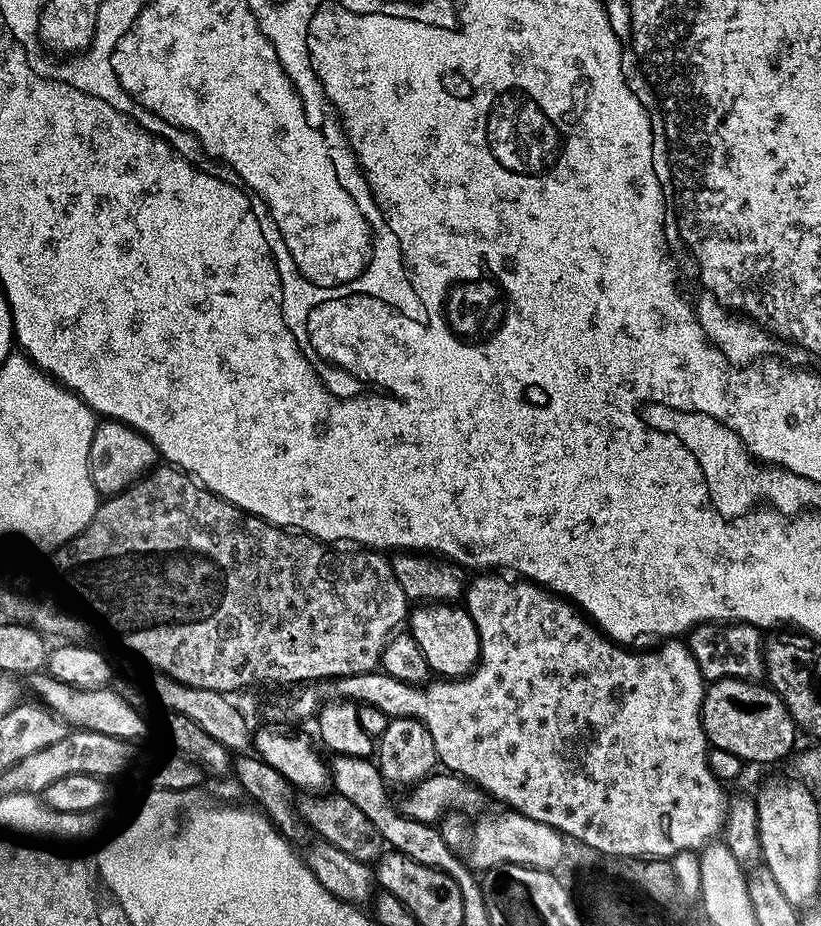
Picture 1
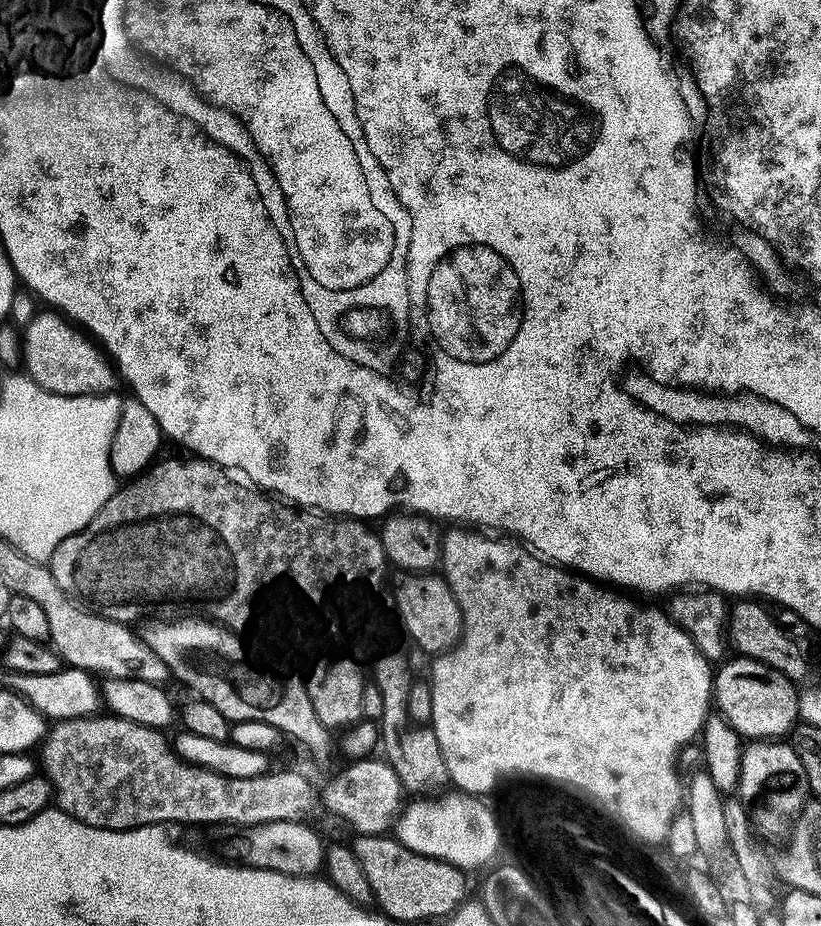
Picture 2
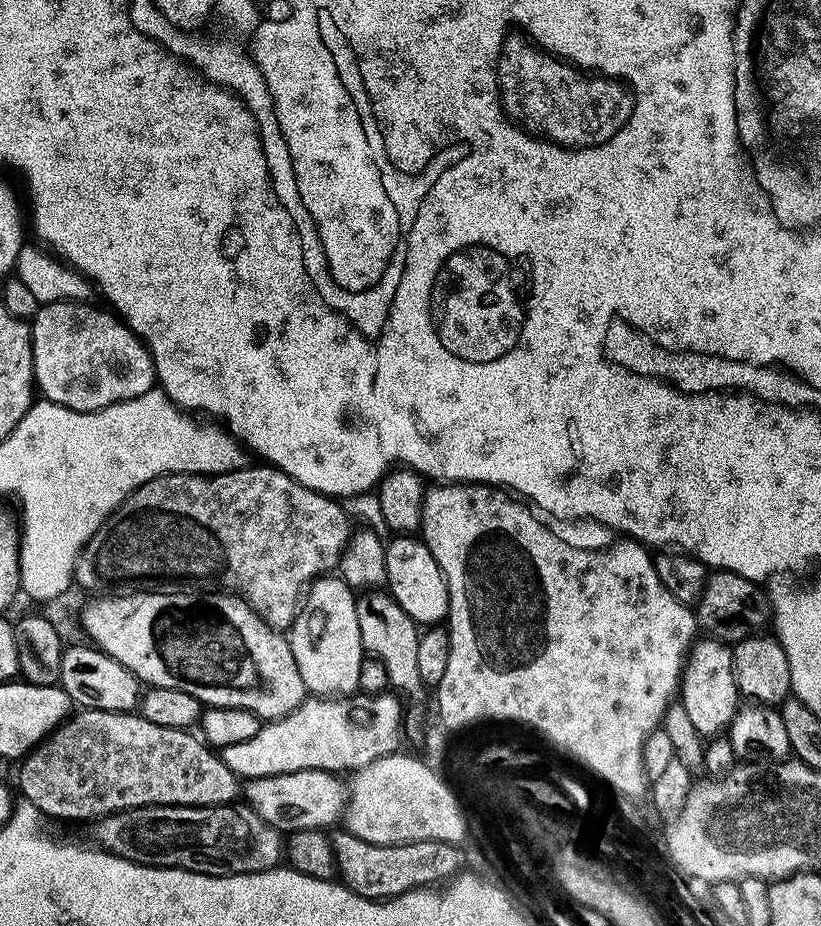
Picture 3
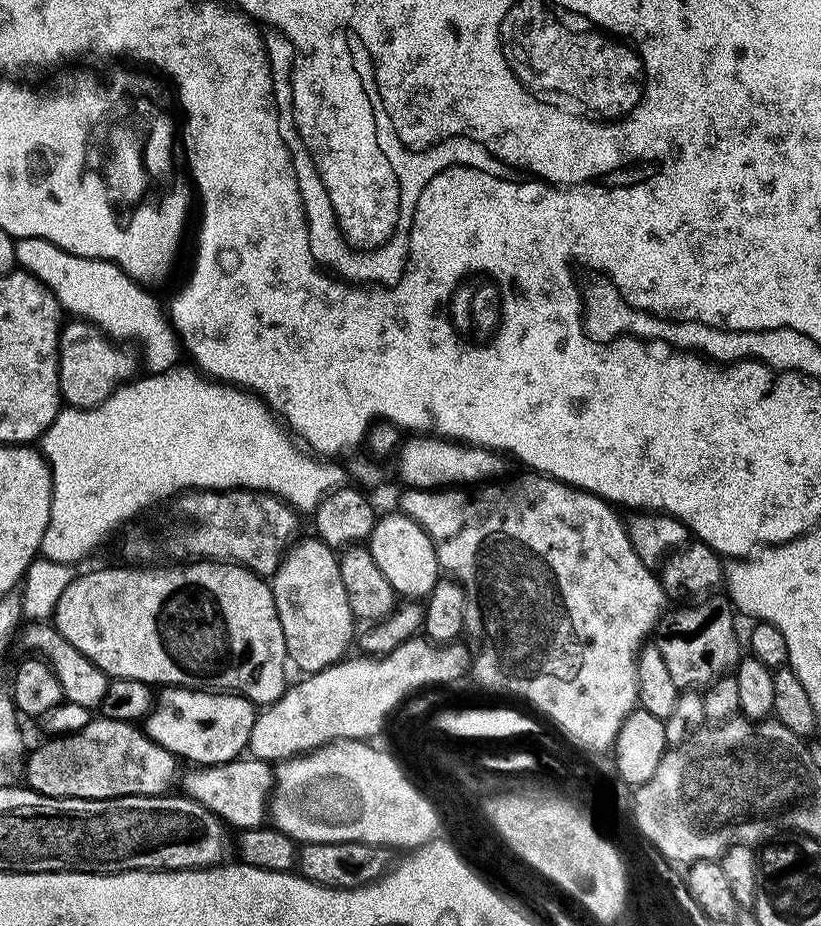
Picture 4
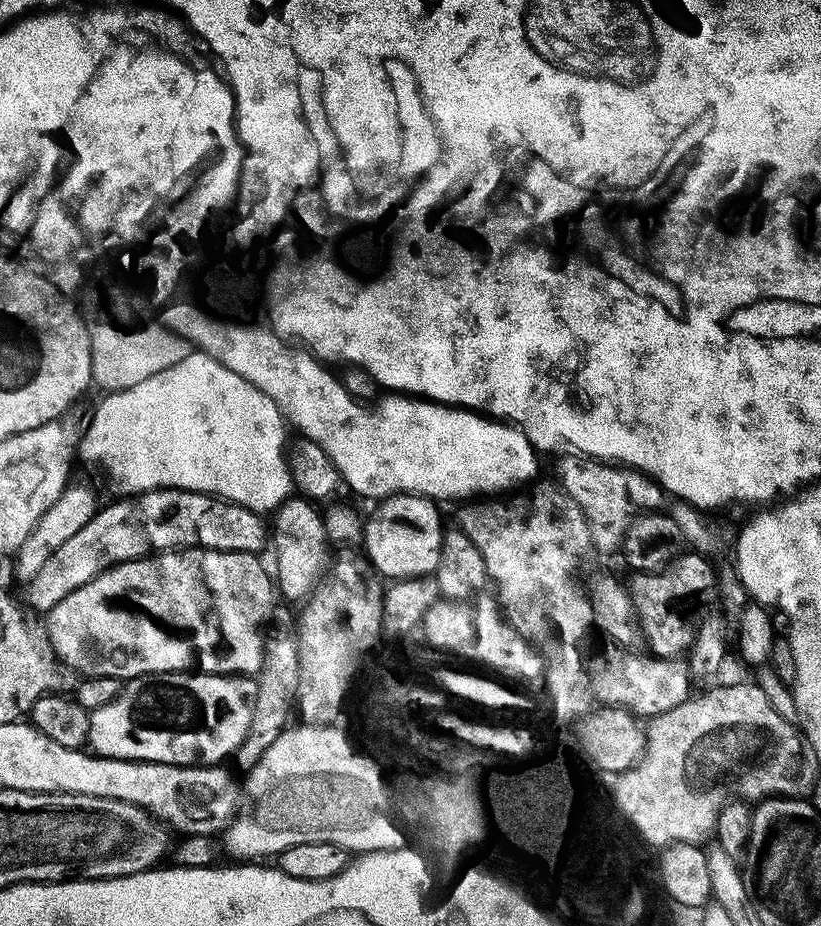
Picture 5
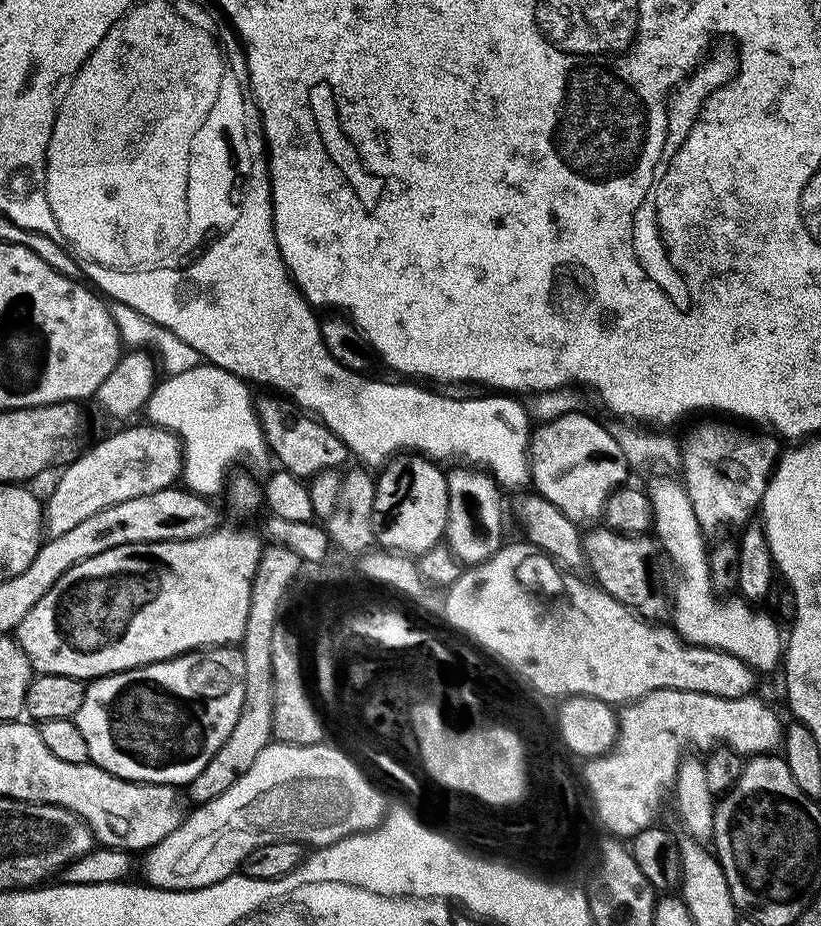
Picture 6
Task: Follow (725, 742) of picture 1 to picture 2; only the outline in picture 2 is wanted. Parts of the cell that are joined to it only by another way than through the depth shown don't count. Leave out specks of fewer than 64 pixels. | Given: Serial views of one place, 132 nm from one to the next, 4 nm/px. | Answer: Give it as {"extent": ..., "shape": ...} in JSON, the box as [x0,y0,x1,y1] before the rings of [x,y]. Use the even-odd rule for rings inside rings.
{"extent":[713,659,800,740],"shape":[[[732,659],[721,663],[713,675],[713,701],[719,715],[746,740],[776,740],[789,735],[799,721],[800,692],[795,681],[756,659]]]}

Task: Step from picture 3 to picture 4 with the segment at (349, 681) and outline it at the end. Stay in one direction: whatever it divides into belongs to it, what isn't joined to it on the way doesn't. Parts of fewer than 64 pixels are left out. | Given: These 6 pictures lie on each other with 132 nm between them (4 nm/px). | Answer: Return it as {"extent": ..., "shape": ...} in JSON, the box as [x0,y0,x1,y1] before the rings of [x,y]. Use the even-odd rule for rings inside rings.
{"extent":[270,539,354,674],"shape":[[[301,539],[295,546],[289,547],[284,561],[270,577],[288,659],[293,667],[298,666],[304,674],[320,672],[331,664],[339,663],[347,653],[344,651],[348,643],[354,640],[354,617],[346,598],[346,586],[342,586],[337,553],[320,539],[311,539]]]}

